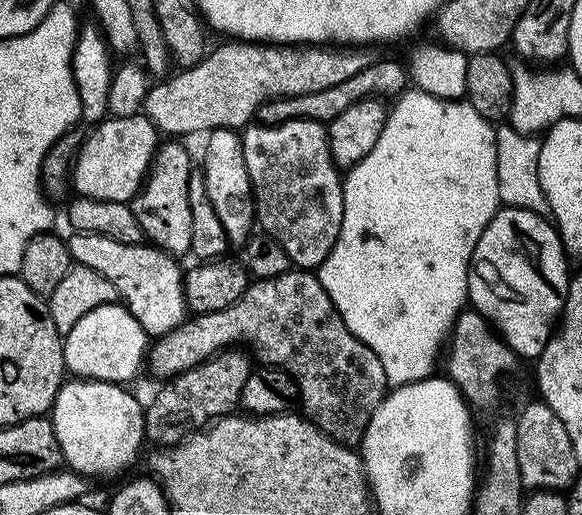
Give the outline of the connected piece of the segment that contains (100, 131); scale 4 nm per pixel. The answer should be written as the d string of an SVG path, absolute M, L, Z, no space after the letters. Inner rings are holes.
M139 112L123 118L106 116L89 132L72 163L73 193L84 198L129 203L137 196L154 161L154 151L160 145L157 127Z

